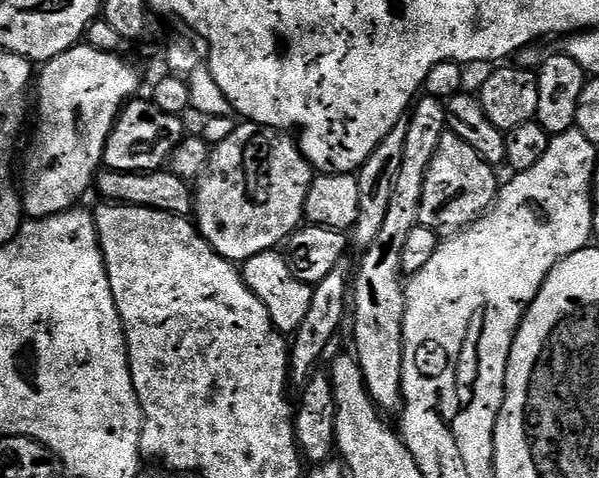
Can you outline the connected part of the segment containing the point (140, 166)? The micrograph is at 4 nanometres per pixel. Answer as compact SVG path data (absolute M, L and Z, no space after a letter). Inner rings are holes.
M152 101L124 103L123 109L105 145L104 165L111 170L133 170L143 174L147 170L160 170L168 163L174 148L186 137L187 130L182 119L175 114L163 112Z

